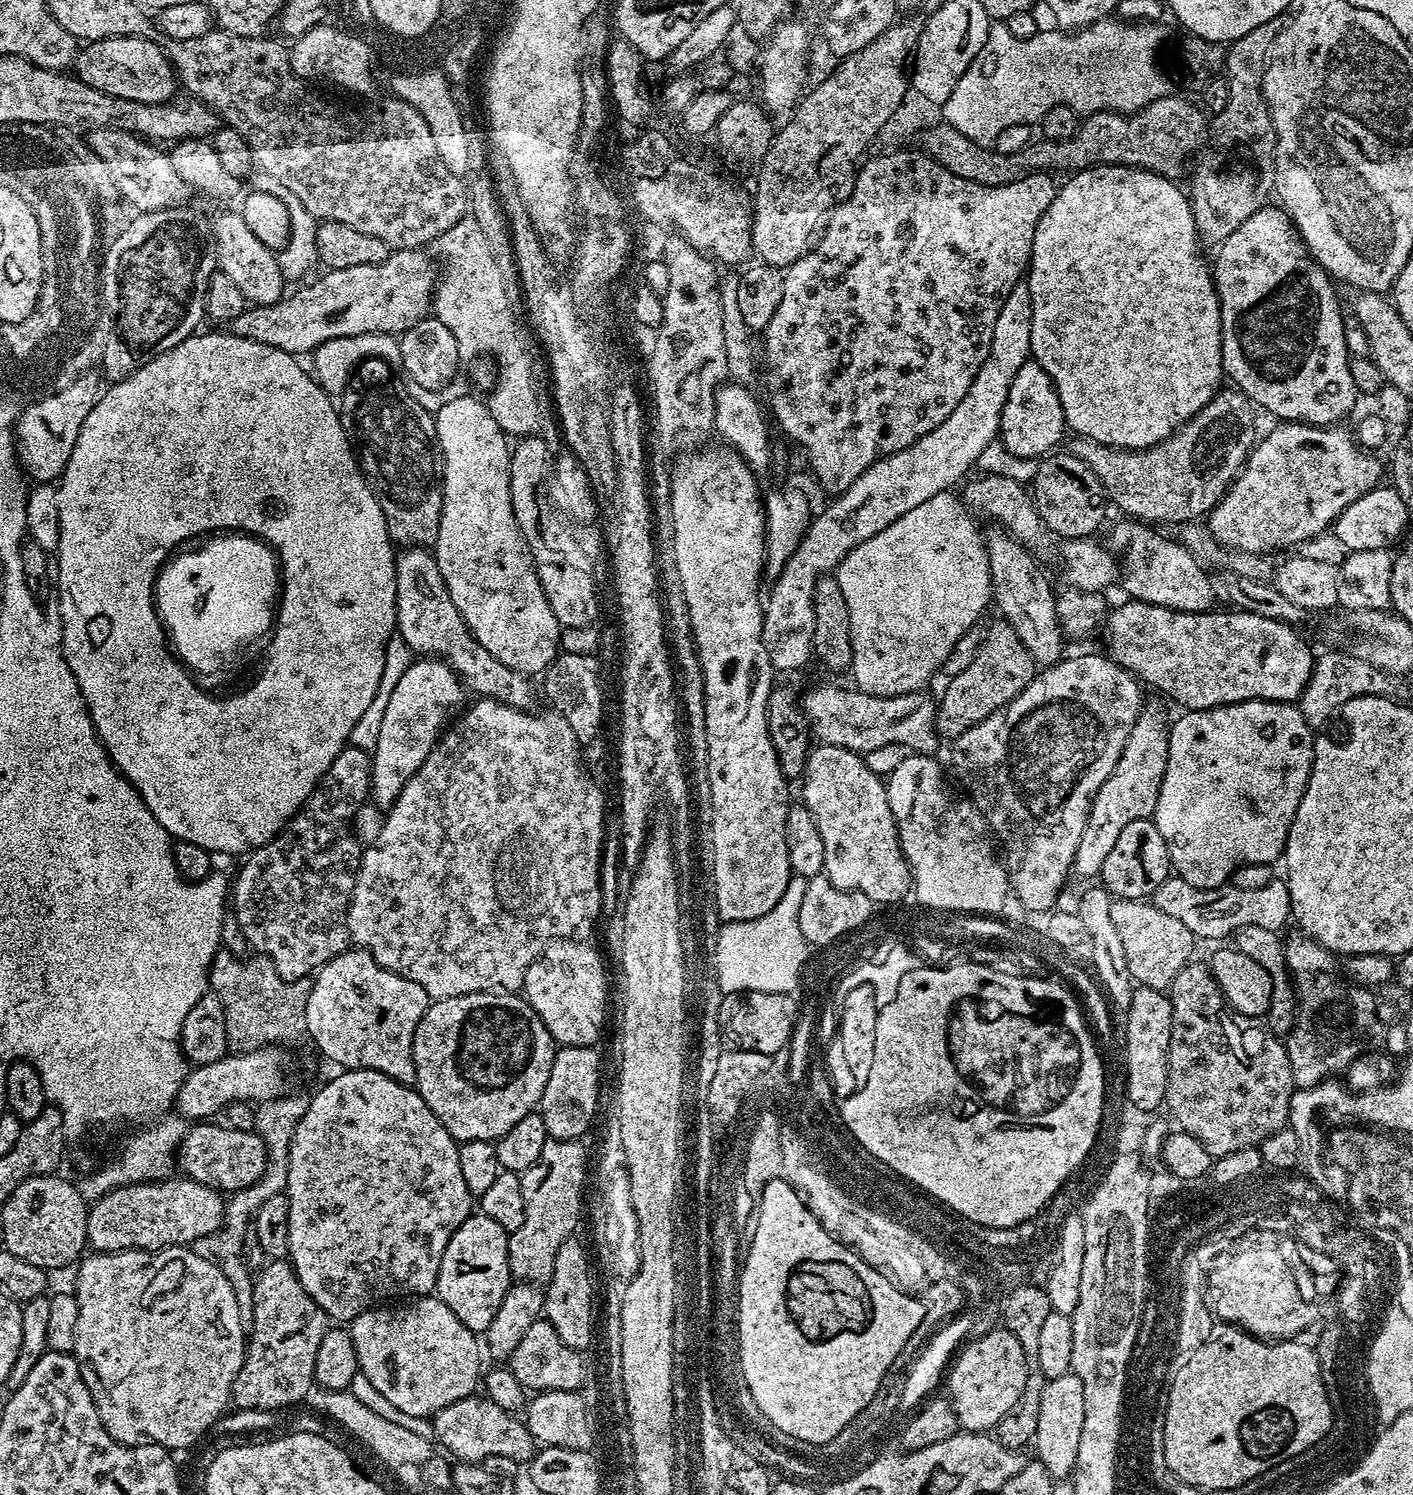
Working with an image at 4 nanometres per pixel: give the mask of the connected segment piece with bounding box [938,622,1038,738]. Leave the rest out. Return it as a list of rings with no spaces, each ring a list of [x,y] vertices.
[[[1000,622],[1000,625],[989,634],[984,640],[984,645],[980,648],[980,653],[953,678],[948,684],[948,689],[944,692],[944,697],[938,700],[938,728],[949,738],[961,736],[966,730],[970,730],[974,725],[980,724],[983,720],[991,721],[999,708],[1004,708],[1012,699],[1023,697],[1024,691],[1034,677],[1038,675],[1038,665],[1033,660],[1031,654],[1026,650],[1022,638],[1007,623]]]

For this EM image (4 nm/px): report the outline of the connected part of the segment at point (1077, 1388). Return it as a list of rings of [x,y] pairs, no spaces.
[[[1073,1374],[1059,1376],[1045,1383],[1042,1402],[1038,1402],[1038,1426],[1034,1437],[1035,1459],[1050,1470],[1053,1478],[1071,1477],[1076,1469],[1078,1444],[1081,1441],[1086,1401],[1083,1398],[1082,1382]]]

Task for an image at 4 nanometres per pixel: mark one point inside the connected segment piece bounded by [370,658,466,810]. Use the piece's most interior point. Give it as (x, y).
(429, 688)

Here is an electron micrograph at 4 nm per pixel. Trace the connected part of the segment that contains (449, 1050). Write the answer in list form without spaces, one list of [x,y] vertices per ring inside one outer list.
[[[506,992],[458,994],[454,998],[432,1000],[418,1022],[418,1030],[414,1030],[414,1087],[422,1102],[434,1110],[438,1122],[446,1126],[457,1142],[495,1142],[510,1130],[510,1126],[526,1118],[526,1114],[537,1111],[555,1056],[552,1036],[523,995]]]

